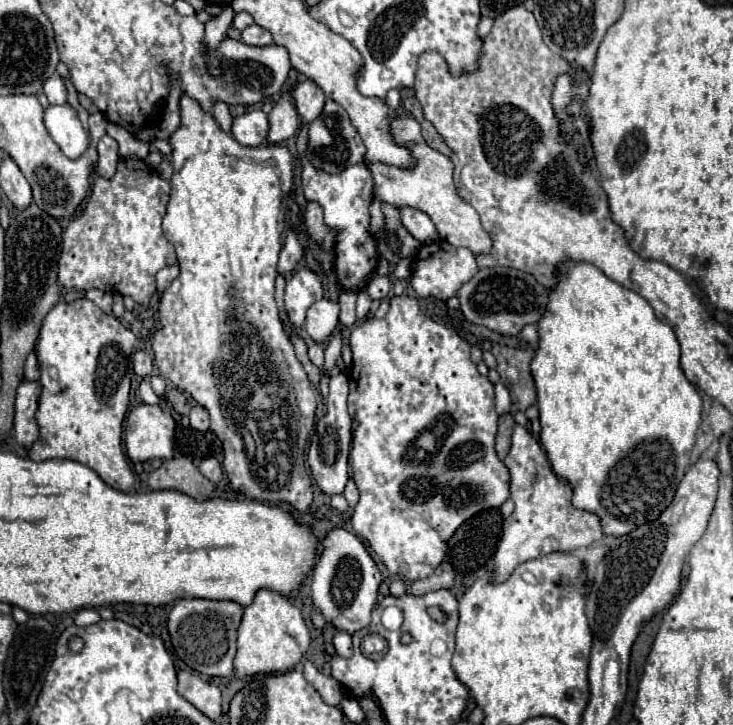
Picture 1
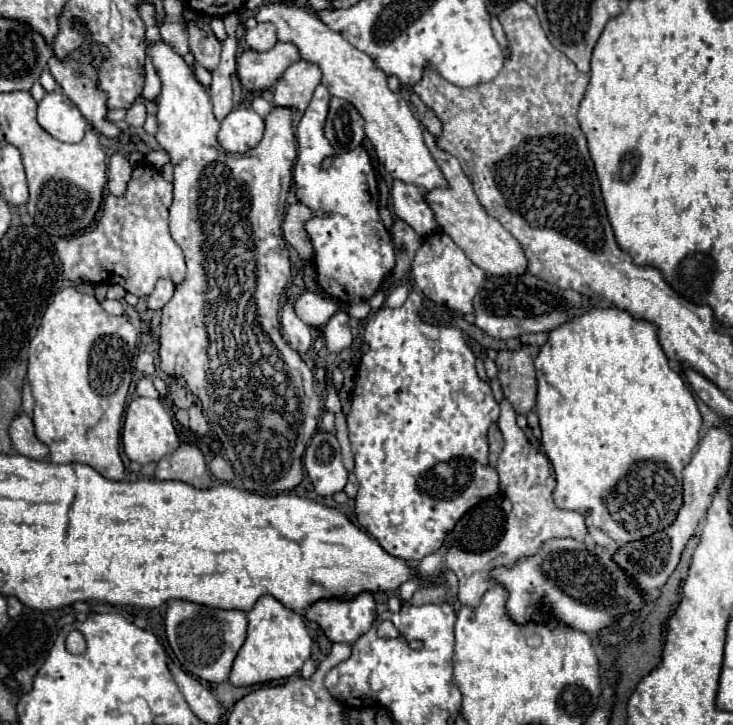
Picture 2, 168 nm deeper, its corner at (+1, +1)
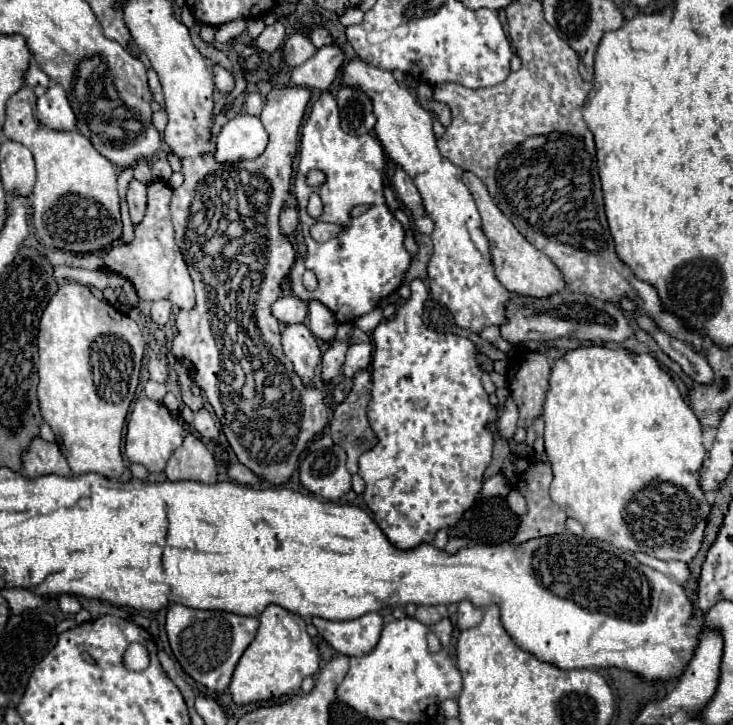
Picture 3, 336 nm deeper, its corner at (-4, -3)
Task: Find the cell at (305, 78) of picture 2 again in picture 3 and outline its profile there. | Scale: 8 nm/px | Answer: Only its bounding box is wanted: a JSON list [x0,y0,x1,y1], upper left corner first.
[291,43,345,91]

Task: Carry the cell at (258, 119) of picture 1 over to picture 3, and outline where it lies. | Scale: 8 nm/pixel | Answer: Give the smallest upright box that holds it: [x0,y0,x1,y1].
[217,113,267,163]

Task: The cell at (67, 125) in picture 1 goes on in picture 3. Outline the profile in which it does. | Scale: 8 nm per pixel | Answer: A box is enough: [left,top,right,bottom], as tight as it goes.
[37,83,75,131]

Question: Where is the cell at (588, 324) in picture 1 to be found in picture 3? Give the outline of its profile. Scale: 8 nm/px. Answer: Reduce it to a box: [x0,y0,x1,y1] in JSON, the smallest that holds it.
[543,347,711,561]

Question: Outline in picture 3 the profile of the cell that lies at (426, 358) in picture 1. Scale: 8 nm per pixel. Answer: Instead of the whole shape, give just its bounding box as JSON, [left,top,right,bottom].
[359,279,497,549]

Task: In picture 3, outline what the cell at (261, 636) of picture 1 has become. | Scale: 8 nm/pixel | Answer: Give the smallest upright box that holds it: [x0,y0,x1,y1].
[229,605,319,705]

